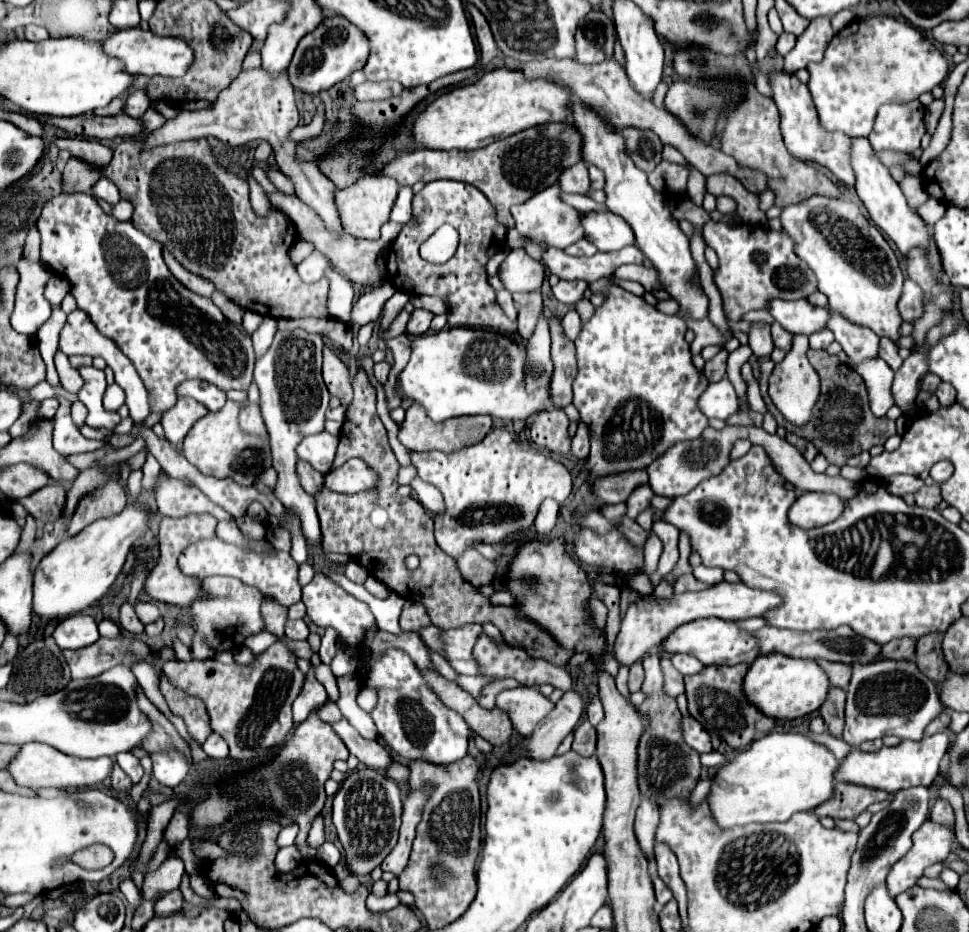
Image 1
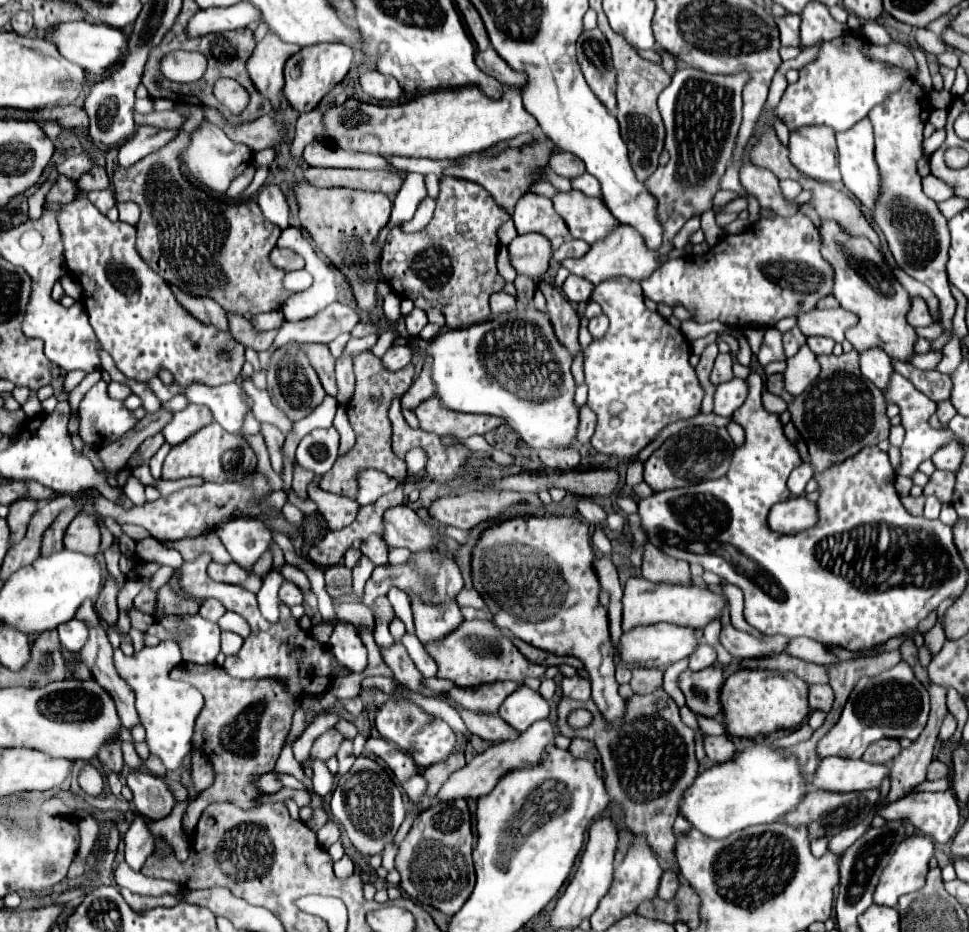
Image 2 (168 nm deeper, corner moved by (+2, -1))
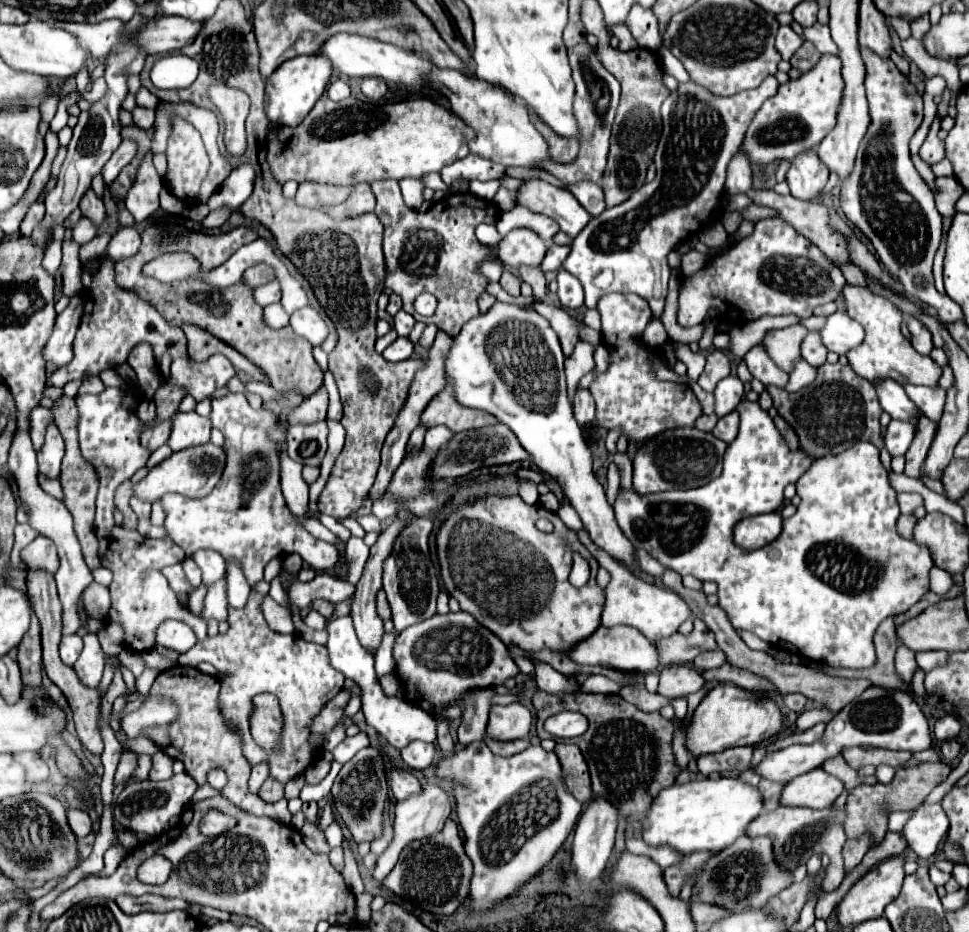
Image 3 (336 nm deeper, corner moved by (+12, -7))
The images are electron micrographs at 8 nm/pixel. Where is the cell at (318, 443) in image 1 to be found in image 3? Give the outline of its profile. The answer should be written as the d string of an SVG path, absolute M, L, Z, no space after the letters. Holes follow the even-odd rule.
M318 421L314 425L296 425L288 429L288 455L300 465L320 467L328 449L328 425Z

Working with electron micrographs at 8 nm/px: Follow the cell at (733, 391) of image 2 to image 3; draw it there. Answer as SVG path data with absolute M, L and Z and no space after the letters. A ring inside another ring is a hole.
M730 375L730 377L724 377L716 389L714 389L714 397L716 397L716 415L718 417L724 417L728 413L732 413L736 409L736 405L742 401L742 395L744 395L744 385L738 377Z

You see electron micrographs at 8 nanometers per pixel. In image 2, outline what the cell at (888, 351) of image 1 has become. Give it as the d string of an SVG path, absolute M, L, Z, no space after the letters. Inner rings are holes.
M892 361L894 371L900 373L902 377L906 377L908 381L912 381L912 385L922 391L924 395L928 395L932 401L940 403L950 399L950 391L952 391L952 379L950 375L942 375L938 371L920 371L910 363L902 363L902 361Z

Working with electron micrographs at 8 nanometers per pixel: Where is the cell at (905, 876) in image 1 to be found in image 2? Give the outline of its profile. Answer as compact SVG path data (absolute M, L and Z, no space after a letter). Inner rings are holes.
M914 835L902 841L882 871L874 903L896 907L898 897L922 889L928 873L928 861L934 855L934 843L926 835Z

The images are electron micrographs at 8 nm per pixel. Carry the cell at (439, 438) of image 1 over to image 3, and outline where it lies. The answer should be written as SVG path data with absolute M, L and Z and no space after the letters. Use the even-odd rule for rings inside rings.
M446 385L444 391L440 391L424 409L420 423L426 427L446 425L452 433L468 431L468 429L480 429L486 425L494 425L498 419L488 415L486 411L468 409L456 403L452 395L452 385Z

